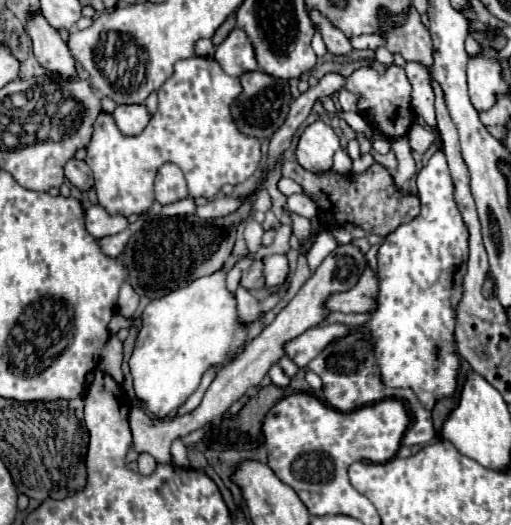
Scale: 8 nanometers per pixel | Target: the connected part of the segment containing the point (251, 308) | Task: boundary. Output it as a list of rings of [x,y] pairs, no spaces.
[[[239,286],[237,292],[235,292],[235,296],[237,296],[237,306],[239,306],[239,316],[241,316],[241,320],[247,322],[247,324],[253,322],[263,310],[267,312],[267,310],[271,310],[271,308],[277,304],[277,300],[259,302],[257,298],[252,298],[251,293],[245,286]]]

